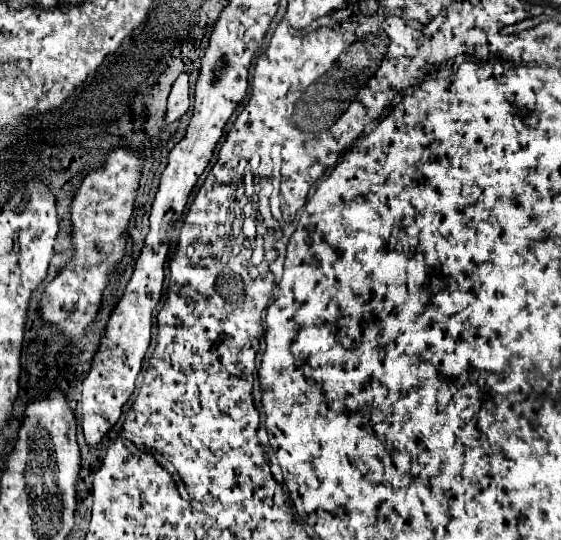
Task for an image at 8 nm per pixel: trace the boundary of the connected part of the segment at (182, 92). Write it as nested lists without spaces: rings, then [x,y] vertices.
[[[181,73],[177,77],[177,81],[171,87],[169,93],[169,103],[167,103],[167,121],[173,123],[177,121],[181,115],[185,115],[189,109],[189,75]]]

